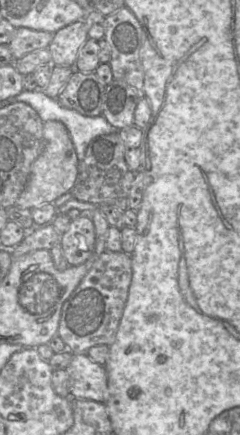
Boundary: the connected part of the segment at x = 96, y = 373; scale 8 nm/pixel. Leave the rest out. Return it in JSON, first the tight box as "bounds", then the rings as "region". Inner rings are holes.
{"bounds":[65,354,108,404],"region":[[[73,354],[72,360],[65,369],[69,375],[70,398],[93,400],[105,404],[108,398],[108,377],[103,365],[94,362],[87,354]]]}

